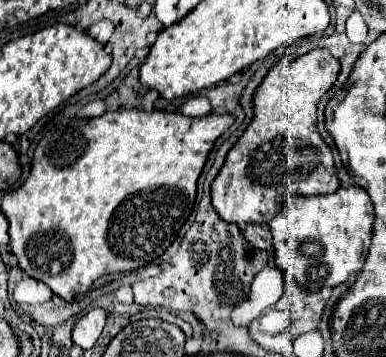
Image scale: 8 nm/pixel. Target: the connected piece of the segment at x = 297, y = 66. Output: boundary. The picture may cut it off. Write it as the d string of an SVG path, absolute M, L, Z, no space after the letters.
M316 48L294 60L290 66L272 68L266 74L266 78L254 92L254 100L252 100L254 118L244 130L244 134L238 138L234 148L228 152L224 166L220 168L220 172L212 182L212 206L222 220L236 224L242 222L264 224L276 216L284 198L292 194L302 194L302 196L328 194L340 186L332 152L328 144L320 138L316 128L316 104L322 98L322 94L334 84L338 70L340 64L328 50Z

